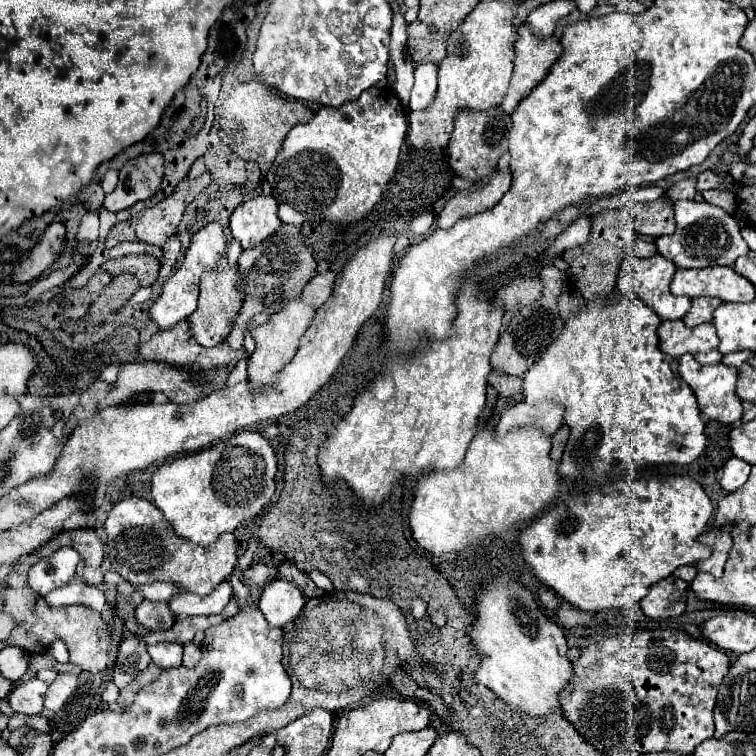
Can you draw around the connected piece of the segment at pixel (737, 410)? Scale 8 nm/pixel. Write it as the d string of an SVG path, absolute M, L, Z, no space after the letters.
M686 353L680 359L678 365L678 373L680 377L692 387L696 399L698 399L698 409L704 417L712 419L712 421L720 421L720 423L736 423L742 417L742 401L736 397L734 389L736 389L736 369L716 363L716 365L700 365L690 353Z

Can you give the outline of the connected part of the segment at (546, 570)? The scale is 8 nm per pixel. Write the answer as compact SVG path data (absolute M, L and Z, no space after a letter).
M688 475L618 479L556 503L518 535L518 545L534 575L572 607L623 611L638 604L650 585L672 575L676 567L708 557L710 551L696 537L712 511L708 495Z

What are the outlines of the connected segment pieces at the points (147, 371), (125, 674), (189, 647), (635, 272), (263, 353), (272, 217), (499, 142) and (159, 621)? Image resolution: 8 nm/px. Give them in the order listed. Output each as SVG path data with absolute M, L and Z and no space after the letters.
M146 361L146 363L128 363L122 365L118 371L118 381L112 385L112 389L108 391L108 395L102 399L102 403L98 405L98 409L104 407L112 407L112 405L120 405L126 399L130 399L134 393L142 393L142 391L162 391L168 395L170 401L174 403L194 403L196 399L200 399L204 393L204 387L194 385L190 379L188 371L176 369L176 367L168 367L166 363L158 363L158 361Z
M128 635L120 647L118 647L118 659L112 669L112 681L122 689L126 687L140 671L144 671L150 665L148 647L136 637Z
M192 641L184 643L184 667L194 667L200 661L200 647Z
M656 253L654 257L642 259L642 257L626 257L620 269L618 283L616 289L622 291L622 295L636 295L638 299L642 299L648 307L652 307L660 319L682 319L688 309L692 307L692 299L690 297L676 297L670 293L670 283L674 279L676 273L676 263L672 263L670 259L664 259L660 253Z
M298 295L296 299L290 299L278 313L274 313L264 325L250 329L250 335L256 341L256 349L248 359L248 375L254 385L270 385L276 373L286 363L292 361L292 357L298 351L298 341L304 335L304 331L310 327L314 315L316 315L316 307L312 307L310 303L304 303L302 295Z
M260 195L252 201L238 205L230 217L230 231L242 249L254 247L280 229L278 203L270 195Z
M494 107L488 111L460 109L456 113L454 131L448 143L450 165L456 171L456 175L470 181L480 181L482 177L490 177L496 171L500 155L508 149L510 129L512 129L512 119L508 113L504 113L502 107Z
M142 601L136 607L136 619L150 631L166 631L176 621L168 603L152 603L152 601Z

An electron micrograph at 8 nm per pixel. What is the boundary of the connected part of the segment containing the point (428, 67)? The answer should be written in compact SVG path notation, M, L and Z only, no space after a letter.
M422 63L416 67L416 81L410 93L410 109L426 109L436 95L438 65Z

